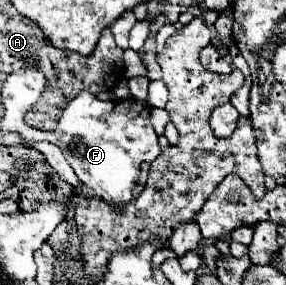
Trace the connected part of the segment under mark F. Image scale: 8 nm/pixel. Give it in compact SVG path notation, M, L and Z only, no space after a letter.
M161 80L149 84L149 96L145 102L137 102L131 98L103 102L91 92L81 92L63 110L63 116L53 132L25 128L23 132L19 132L19 136L31 142L47 140L59 146L79 180L97 198L105 200L111 206L125 206L133 200L131 190L139 180L141 162L153 162L161 154L157 134L149 122L151 108L147 106L147 102L161 102L161 108L164 109L167 98L167 86Z

